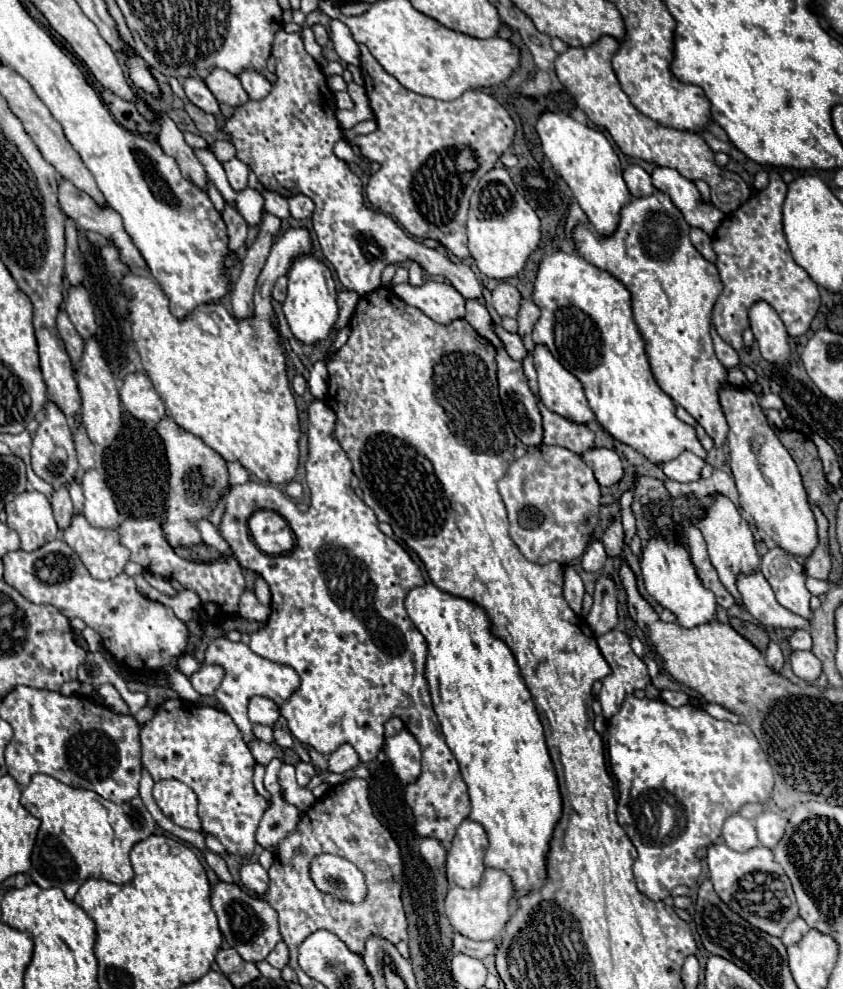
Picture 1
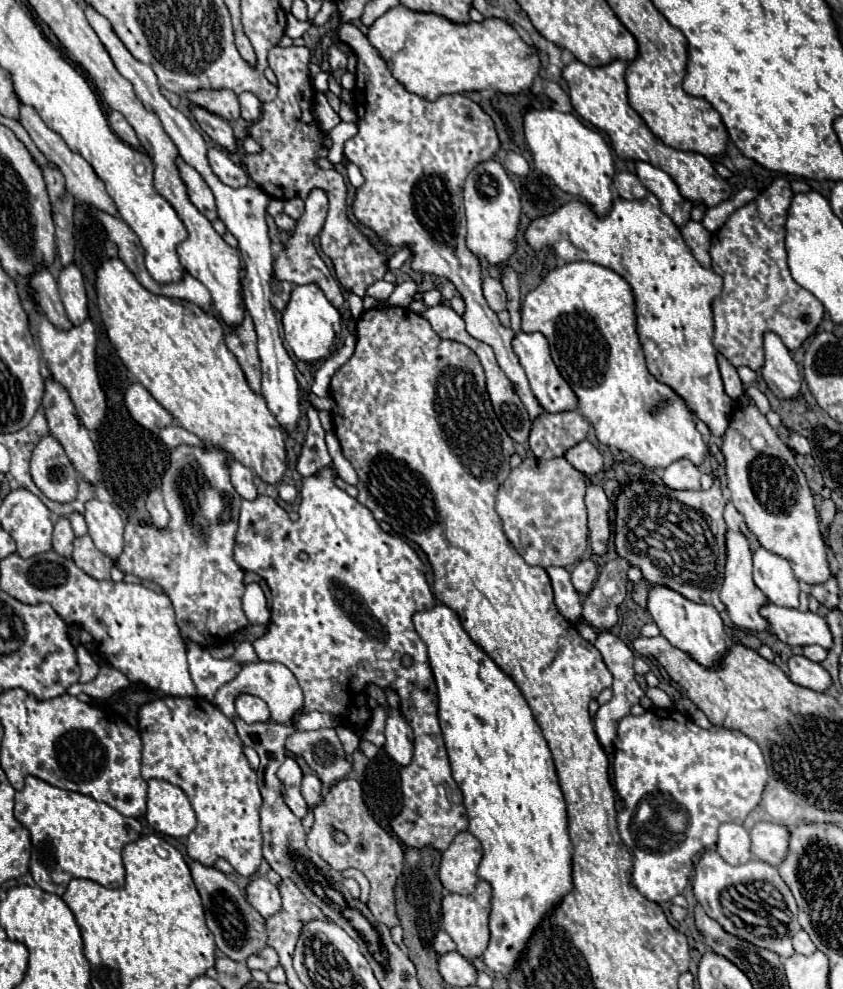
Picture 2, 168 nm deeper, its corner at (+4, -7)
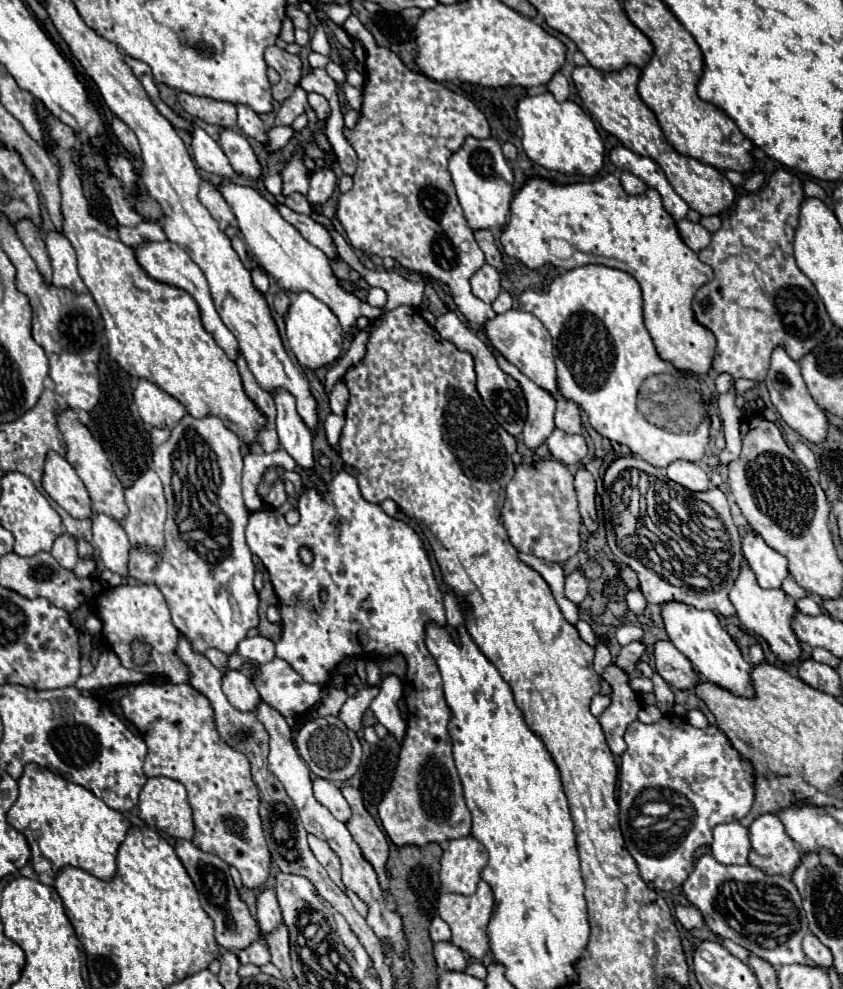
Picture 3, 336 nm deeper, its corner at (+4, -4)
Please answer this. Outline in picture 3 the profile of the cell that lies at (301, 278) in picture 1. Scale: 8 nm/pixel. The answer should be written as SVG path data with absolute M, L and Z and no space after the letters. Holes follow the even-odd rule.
M301 292L295 296L289 312L287 312L287 340L289 346L299 360L301 366L307 366L311 370L323 368L331 362L335 362L343 354L343 330L337 320L337 316L329 310L327 304L317 300L309 292Z

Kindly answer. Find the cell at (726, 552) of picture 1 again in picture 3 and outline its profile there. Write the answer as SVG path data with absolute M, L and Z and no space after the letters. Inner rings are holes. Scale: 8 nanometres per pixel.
M747 562L741 564L741 574L735 582L735 586L731 588L729 592L729 600L731 604L735 606L737 610L737 616L741 620L741 624L759 634L761 638L767 640L771 652L785 664L795 664L801 660L801 646L799 646L799 638L795 636L793 628L791 628L791 620L795 618L797 614L797 606L795 606L795 600L791 596L787 596L781 588L779 590L763 590L757 580L755 580L755 574L753 570L749 568Z

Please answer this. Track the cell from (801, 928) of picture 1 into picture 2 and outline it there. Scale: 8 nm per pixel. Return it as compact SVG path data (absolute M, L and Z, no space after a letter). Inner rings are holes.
M801 929L797 935L793 935L793 949L795 949L795 953L811 955L817 947L815 947L815 945L813 945L813 941L809 939L809 935Z

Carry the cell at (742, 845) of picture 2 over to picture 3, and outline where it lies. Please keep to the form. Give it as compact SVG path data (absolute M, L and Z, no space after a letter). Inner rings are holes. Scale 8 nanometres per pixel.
M739 822L719 824L713 830L711 854L721 864L747 864L749 854L749 834Z

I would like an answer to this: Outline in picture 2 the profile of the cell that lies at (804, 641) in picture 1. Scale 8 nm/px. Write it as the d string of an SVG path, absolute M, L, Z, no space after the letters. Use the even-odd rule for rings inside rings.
M807 645L807 647L803 647L803 655L807 659L819 663L819 661L823 661L827 657L827 651L823 647L819 647L819 645Z

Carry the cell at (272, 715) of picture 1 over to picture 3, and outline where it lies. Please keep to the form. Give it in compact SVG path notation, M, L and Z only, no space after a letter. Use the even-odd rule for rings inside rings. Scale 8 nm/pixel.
M225 670L223 692L237 710L253 712L259 704L259 692L255 690L253 680L241 670Z

